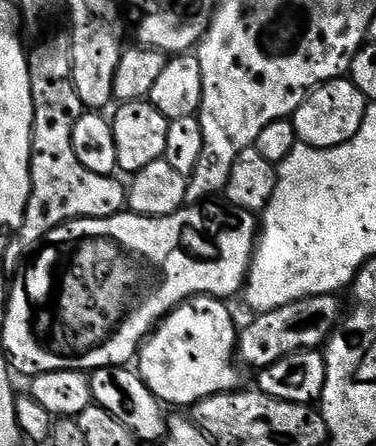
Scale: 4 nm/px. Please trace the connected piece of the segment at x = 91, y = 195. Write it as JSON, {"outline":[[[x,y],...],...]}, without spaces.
{"outline":[[[70,32],[43,41],[30,50],[29,83],[33,95],[33,135],[31,136],[31,194],[25,207],[25,219],[17,238],[26,247],[34,247],[49,231],[81,217],[111,217],[124,212],[127,189],[114,176],[97,175],[77,159],[73,131],[85,112],[81,95],[73,87],[73,43]]]}

